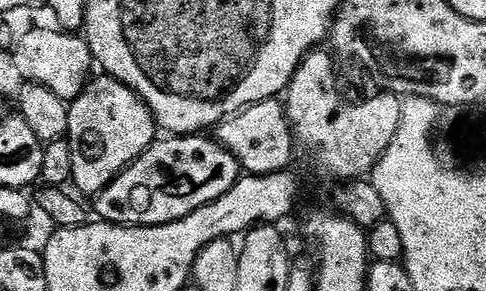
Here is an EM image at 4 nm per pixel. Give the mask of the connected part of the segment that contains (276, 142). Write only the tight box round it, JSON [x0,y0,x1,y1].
[214,98,294,176]

